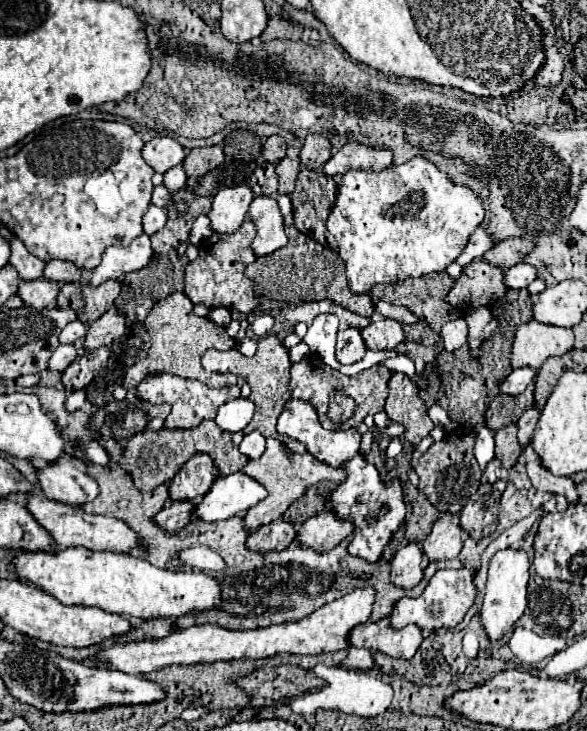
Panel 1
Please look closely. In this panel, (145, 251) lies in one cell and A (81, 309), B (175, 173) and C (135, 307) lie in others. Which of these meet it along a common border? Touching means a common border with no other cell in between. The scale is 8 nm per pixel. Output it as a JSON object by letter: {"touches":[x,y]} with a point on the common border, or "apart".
{"A":{"touches":[101,282]},"B":"apart","C":{"touches":[138,269]}}

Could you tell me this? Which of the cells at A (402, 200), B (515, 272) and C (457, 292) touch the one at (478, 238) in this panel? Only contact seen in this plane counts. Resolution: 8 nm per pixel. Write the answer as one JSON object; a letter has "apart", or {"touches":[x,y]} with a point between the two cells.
{"A":{"touches":[467,242]},"B":"apart","C":{"touches":[472,261]}}

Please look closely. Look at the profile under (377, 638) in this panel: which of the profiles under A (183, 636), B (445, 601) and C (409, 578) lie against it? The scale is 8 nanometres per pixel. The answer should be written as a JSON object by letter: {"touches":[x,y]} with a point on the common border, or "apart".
{"A":{"touches":[351,630]},"B":{"touches":[402,627]},"C":"apart"}

